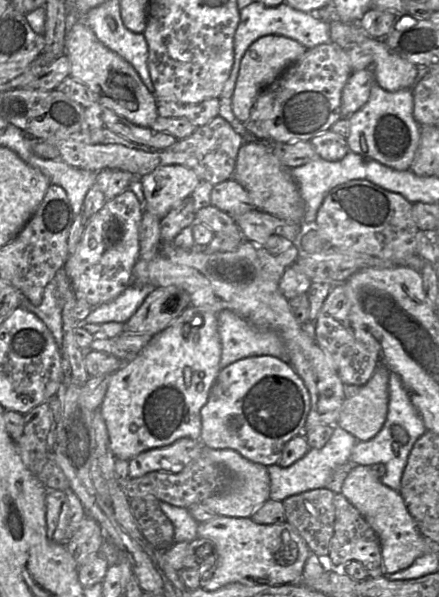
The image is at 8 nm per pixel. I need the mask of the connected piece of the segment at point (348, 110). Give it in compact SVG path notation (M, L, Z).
M372 68L352 71L342 90L340 104L342 118L348 118L365 105L374 83Z

